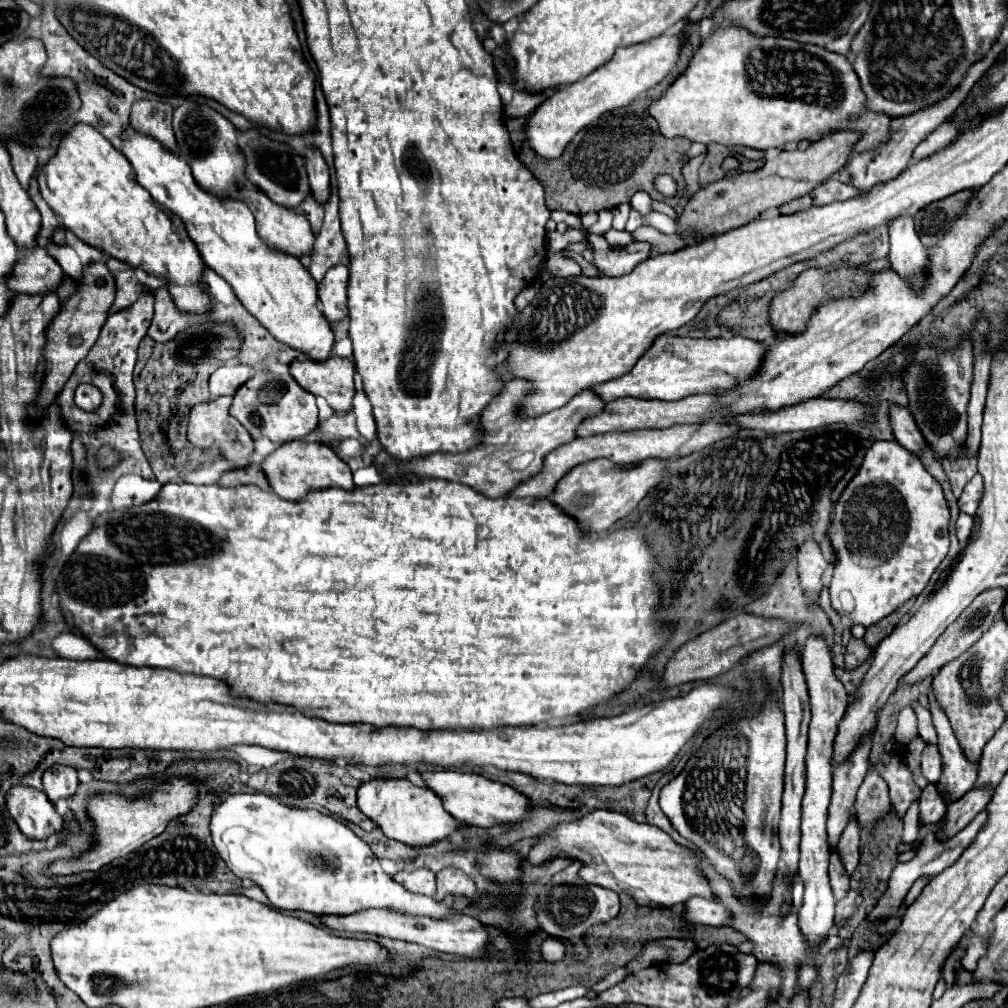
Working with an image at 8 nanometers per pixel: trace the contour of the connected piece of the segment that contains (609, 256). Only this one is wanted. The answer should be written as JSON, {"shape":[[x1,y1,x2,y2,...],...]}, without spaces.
{"shape":[[588,234,587,239,593,246,593,266,601,276,609,278,629,274,651,254,651,244,647,242,633,242,627,244,623,250,613,250,601,235]]}

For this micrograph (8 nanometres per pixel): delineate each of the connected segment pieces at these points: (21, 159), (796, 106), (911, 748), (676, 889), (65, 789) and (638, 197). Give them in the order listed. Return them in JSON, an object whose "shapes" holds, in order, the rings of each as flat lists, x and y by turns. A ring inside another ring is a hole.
{"shapes":[[[7,140,5,144,7,144,7,150,11,154,13,170,15,170,17,178,19,178,21,186,29,188,29,180,37,170,37,158,35,158,33,150,25,148,25,146,21,146,19,142,13,142,13,140]],[[715,28,693,52,687,70,675,78,659,100,649,104,647,112,657,120,665,138,683,136,701,144,741,144,755,150,787,150,799,146,803,138,815,142,833,128,855,128,863,132,863,138,855,146,855,152,859,154,885,144,891,124,889,116,867,112,859,78,845,56,827,52,815,44,803,44,787,38,751,36,745,28],[851,114,859,114,859,120,849,122]],[[915,738,913,742,909,742,907,744,907,762,909,762,909,770,913,772,913,776,915,776,915,780,917,780,917,784,921,786,923,790,928,785,927,780,923,778,923,774,921,774,921,752,923,752,923,748,925,748,925,742,921,740,921,738]],[[593,810,575,822,563,822,543,832,529,850,529,862,539,866,553,858,571,858,581,862,579,878,613,892,627,892,643,906,683,904,693,896,709,898,709,882,695,868,697,858,675,844,663,830,649,824,637,824,621,812]],[[51,766,43,774,43,788,51,802,57,802,59,798,67,798,75,794,77,790,77,770,73,766]],[[637,192,637,194,631,198,631,204,633,204,633,208,635,208,637,212,641,212,641,214,649,214,649,212,651,212,651,210,649,210,651,198,649,198,645,192]]]}

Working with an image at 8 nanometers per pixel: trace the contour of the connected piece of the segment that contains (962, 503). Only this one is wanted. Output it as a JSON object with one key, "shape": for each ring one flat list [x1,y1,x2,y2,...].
{"shape":[[975,474,969,484,965,486,961,498,959,498,959,512,965,512,969,516,975,514,977,506,979,506,979,500,983,496,983,478,979,474]]}

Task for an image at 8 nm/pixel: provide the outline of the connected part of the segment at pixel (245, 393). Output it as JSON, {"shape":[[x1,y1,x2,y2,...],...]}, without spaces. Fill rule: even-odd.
{"shape":[[255,372,233,396,231,416,237,418,253,438,267,436,271,442,299,440,313,432,319,424,315,396,303,390,291,374]]}

